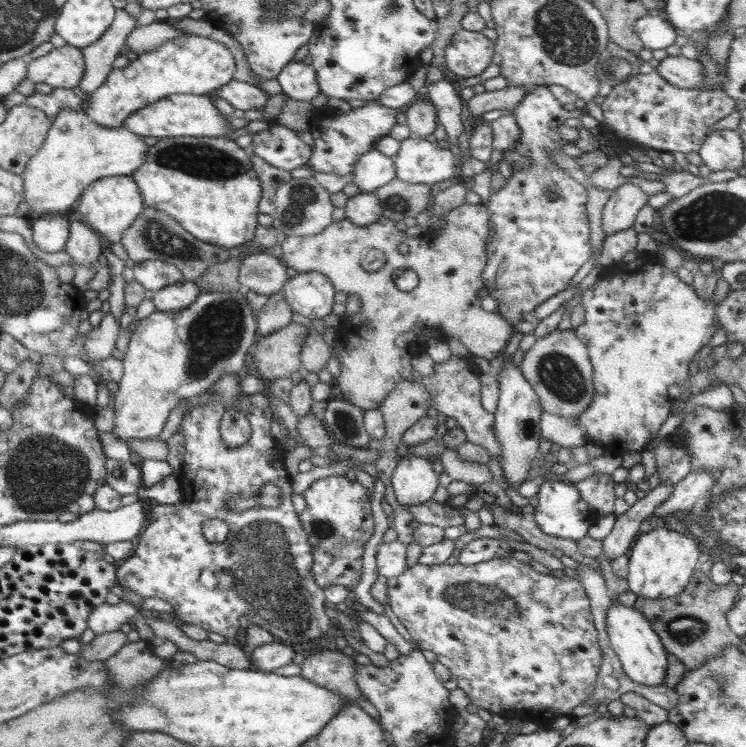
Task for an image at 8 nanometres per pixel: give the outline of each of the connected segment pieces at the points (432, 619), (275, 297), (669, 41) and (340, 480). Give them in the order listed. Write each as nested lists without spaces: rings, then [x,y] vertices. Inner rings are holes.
[[[511,555],[506,558],[494,558],[488,562],[472,564],[472,566],[464,566],[459,562],[454,566],[448,563],[430,566],[416,563],[402,574],[387,578],[387,594],[392,612],[407,628],[412,639],[421,647],[421,650],[431,650],[436,654],[438,662],[444,664],[456,677],[457,687],[464,690],[468,700],[478,708],[489,710],[492,714],[500,714],[506,720],[517,718],[520,721],[532,721],[541,726],[548,720],[556,720],[565,715],[570,717],[572,709],[578,707],[594,691],[596,677],[598,677],[602,664],[602,650],[598,647],[596,626],[594,626],[592,612],[590,612],[590,600],[578,579],[569,575],[559,578],[537,572],[530,565],[518,561]]]
[[[280,289],[268,297],[268,302],[257,313],[257,328],[262,335],[274,333],[288,326],[293,314],[294,310],[288,305]]]
[[[651,13],[635,22],[633,30],[644,43],[645,48],[664,50],[674,44],[676,29],[661,17],[659,14]]]
[[[345,474],[341,476],[332,475],[316,480],[304,492],[303,496],[306,501],[306,508],[300,512],[298,518],[312,547],[312,574],[316,584],[323,589],[328,586],[346,586],[348,590],[353,591],[354,587],[360,582],[360,576],[362,576],[364,546],[366,546],[366,542],[370,540],[370,536],[374,532],[369,492],[360,483],[359,479],[350,480]]]

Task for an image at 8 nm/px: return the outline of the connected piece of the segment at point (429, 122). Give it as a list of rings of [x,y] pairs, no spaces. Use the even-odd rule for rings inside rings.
[[[415,96],[409,104],[408,110],[405,111],[407,127],[411,130],[412,136],[432,139],[432,134],[439,124],[435,111],[428,96],[422,96],[422,98]]]

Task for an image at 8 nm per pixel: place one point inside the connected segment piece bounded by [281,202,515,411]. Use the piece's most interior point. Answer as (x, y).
(393, 326)

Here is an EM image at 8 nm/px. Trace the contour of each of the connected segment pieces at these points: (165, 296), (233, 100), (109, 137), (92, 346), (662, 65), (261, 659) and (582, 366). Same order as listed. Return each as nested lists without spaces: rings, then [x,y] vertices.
[[[183,279],[155,291],[151,301],[158,311],[184,310],[196,302],[200,292],[196,283]]]
[[[232,79],[216,90],[218,97],[226,99],[238,110],[263,110],[270,96],[258,86]]]
[[[64,108],[49,128],[42,148],[29,159],[21,174],[24,182],[23,201],[28,204],[24,215],[29,221],[44,214],[67,215],[76,207],[80,195],[100,178],[131,176],[146,157],[144,137],[122,128],[102,128],[82,110]]]
[[[110,312],[104,314],[98,328],[92,328],[82,338],[83,350],[88,361],[96,363],[111,360],[116,350],[116,339],[122,331],[119,321]]]
[[[668,55],[659,62],[656,71],[678,88],[698,90],[704,86],[704,80],[706,80],[704,65],[698,59],[693,60],[683,55]]]
[[[277,640],[272,644],[250,648],[250,651],[249,658],[252,666],[254,666],[253,670],[258,672],[274,673],[276,668],[282,668],[282,666],[292,663],[295,655],[292,646]]]
[[[555,329],[544,337],[536,339],[530,350],[524,354],[519,367],[526,381],[538,396],[541,408],[563,418],[574,418],[586,411],[594,395],[593,369],[586,345],[580,342],[575,331]]]

